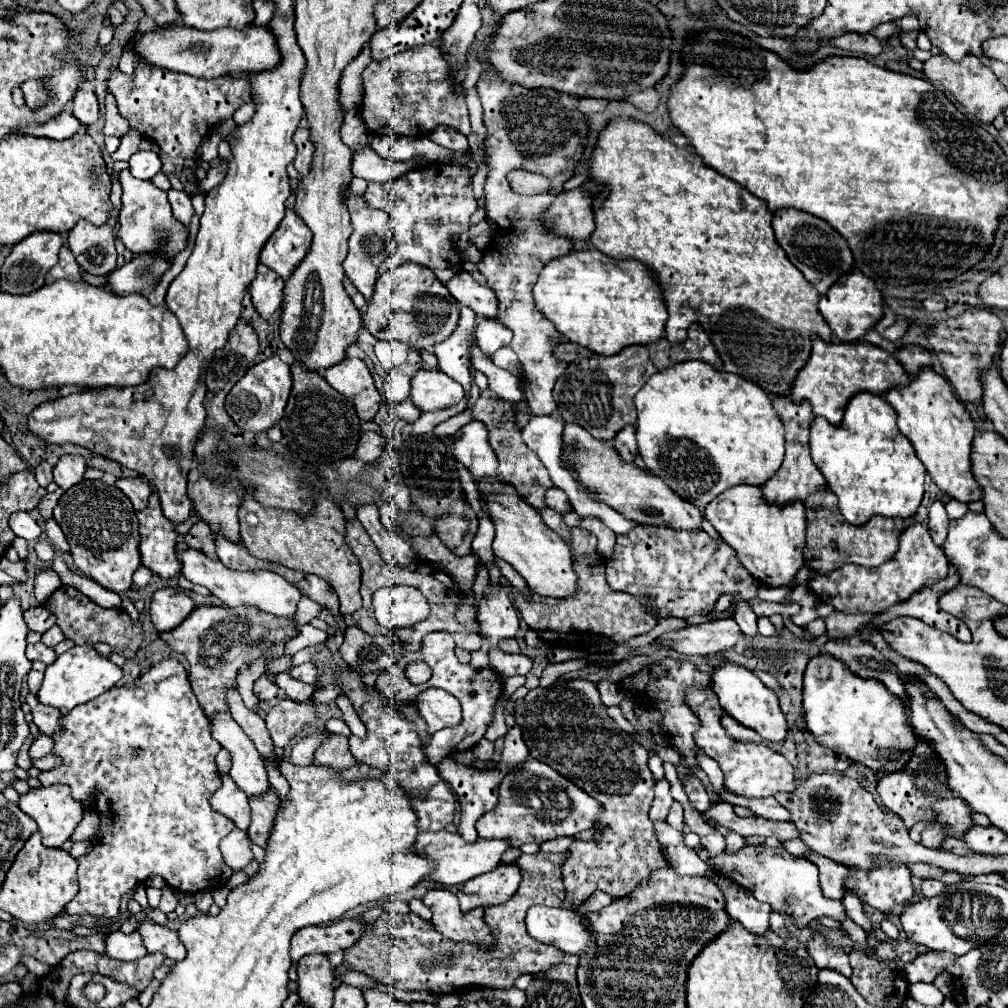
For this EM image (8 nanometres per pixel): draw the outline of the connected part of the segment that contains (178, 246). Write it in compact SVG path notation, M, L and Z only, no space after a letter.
M128 169L120 171L122 185L122 209L120 209L120 233L118 237L124 241L126 249L132 253L140 251L164 251L164 255L176 255L186 247L188 233L180 223L174 221L172 207L168 203L166 191L158 189L152 181L140 181L132 177Z

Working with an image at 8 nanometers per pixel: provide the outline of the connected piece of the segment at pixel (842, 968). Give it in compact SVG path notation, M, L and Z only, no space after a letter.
M812 931L806 949L808 949L808 953L814 959L818 969L840 971L844 977L852 975L850 959L844 953L844 949L840 945L834 945L832 941L828 941L820 931Z

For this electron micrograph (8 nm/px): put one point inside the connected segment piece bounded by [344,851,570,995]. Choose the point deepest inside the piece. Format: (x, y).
(404, 951)

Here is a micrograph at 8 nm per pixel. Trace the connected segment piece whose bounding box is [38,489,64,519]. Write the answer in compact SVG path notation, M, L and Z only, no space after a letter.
M56 489L54 493L48 493L46 497L42 497L40 499L40 503L38 503L38 509L40 509L40 515L44 517L44 519L48 519L48 517L52 517L52 511L54 511L54 507L56 507L56 503L58 503L58 499L62 497L62 489Z

